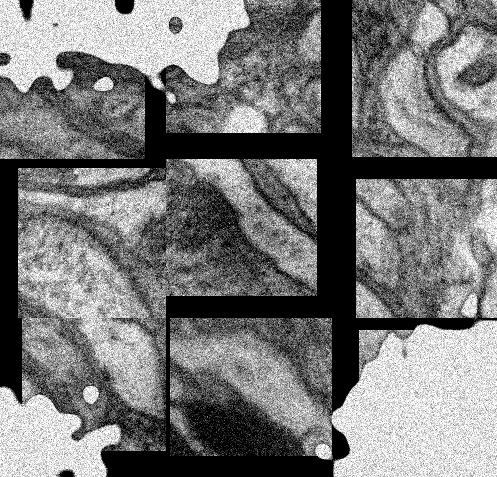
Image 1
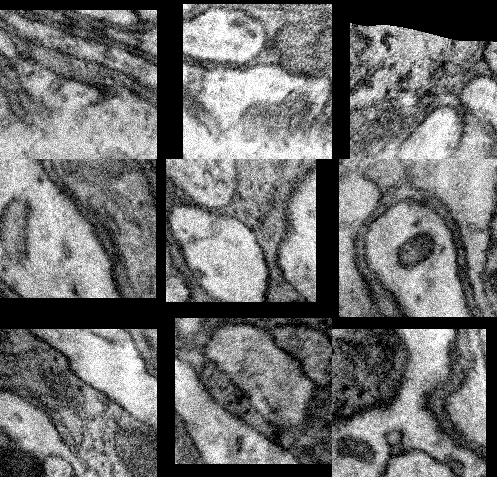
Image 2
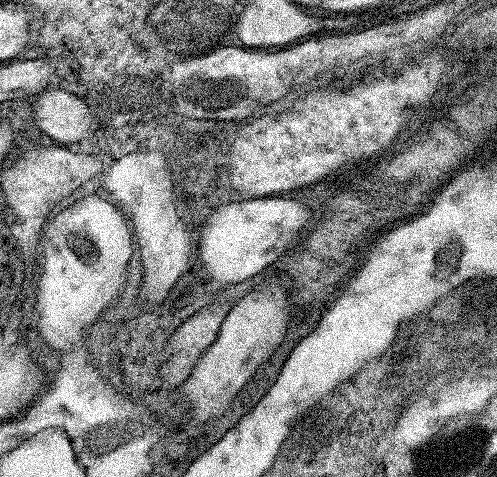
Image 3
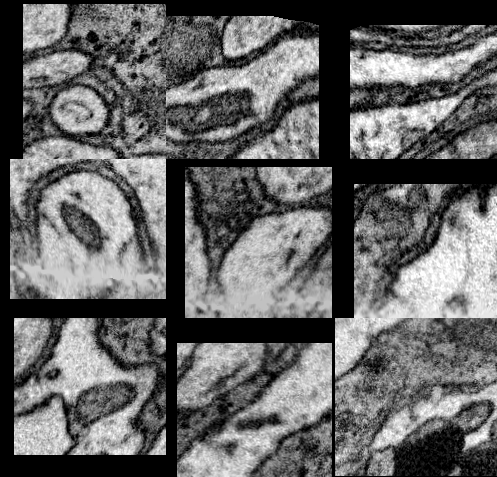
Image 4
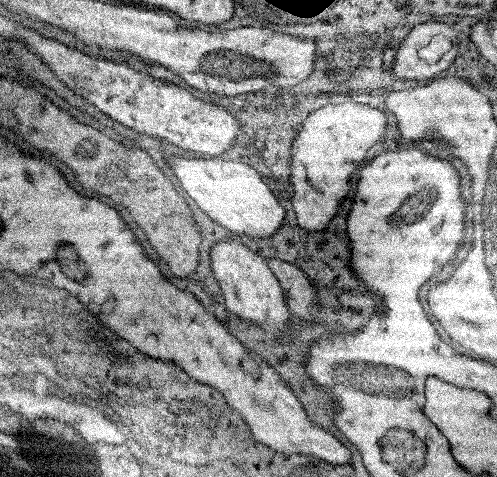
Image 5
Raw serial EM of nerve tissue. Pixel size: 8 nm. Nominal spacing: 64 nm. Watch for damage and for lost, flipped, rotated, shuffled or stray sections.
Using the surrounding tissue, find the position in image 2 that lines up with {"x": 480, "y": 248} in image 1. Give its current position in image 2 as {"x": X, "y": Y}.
{"x": 392, "y": 442}

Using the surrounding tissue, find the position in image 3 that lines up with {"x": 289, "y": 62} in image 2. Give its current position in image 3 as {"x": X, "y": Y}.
{"x": 210, "y": 43}

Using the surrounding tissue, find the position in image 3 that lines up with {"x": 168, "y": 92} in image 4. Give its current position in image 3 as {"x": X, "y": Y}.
{"x": 190, "y": 68}

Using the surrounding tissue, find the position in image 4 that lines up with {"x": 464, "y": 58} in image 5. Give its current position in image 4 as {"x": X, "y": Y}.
{"x": 44, "y": 124}

